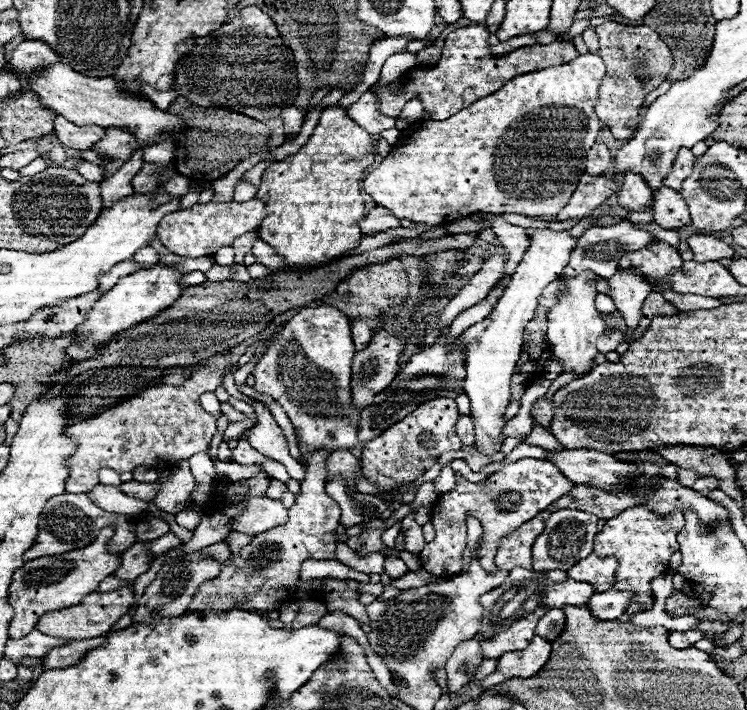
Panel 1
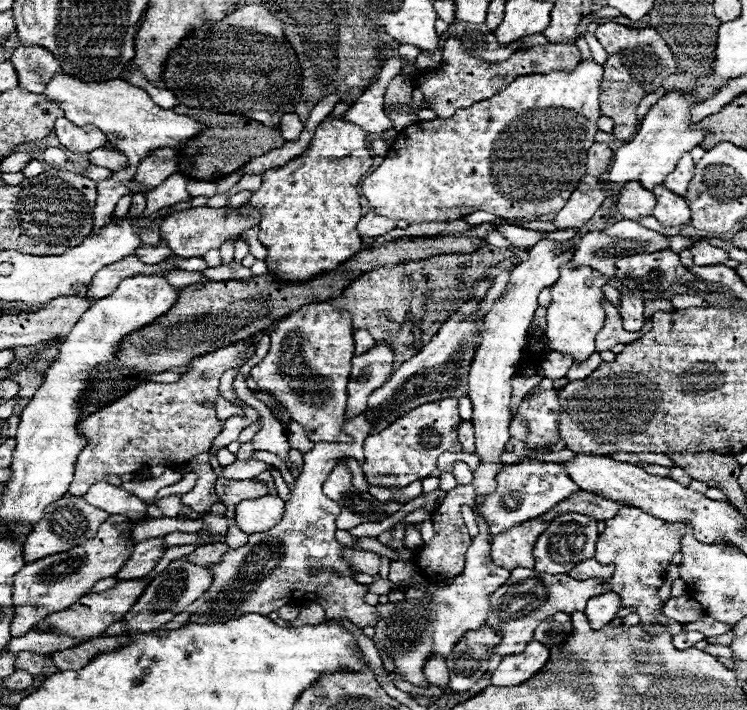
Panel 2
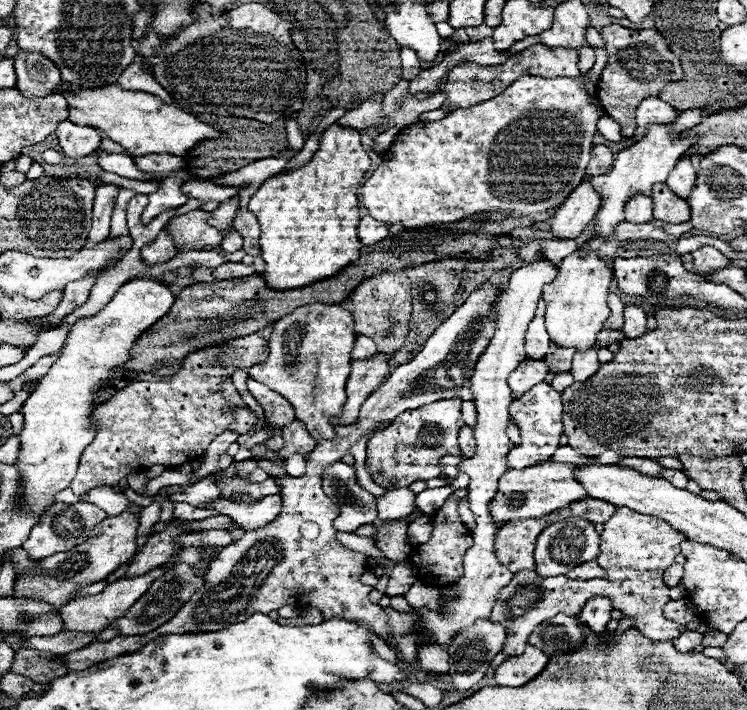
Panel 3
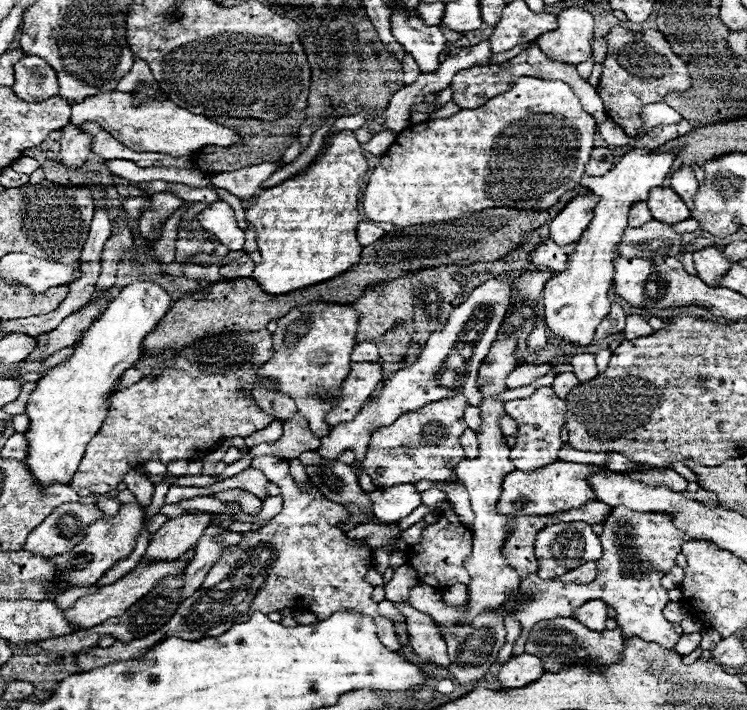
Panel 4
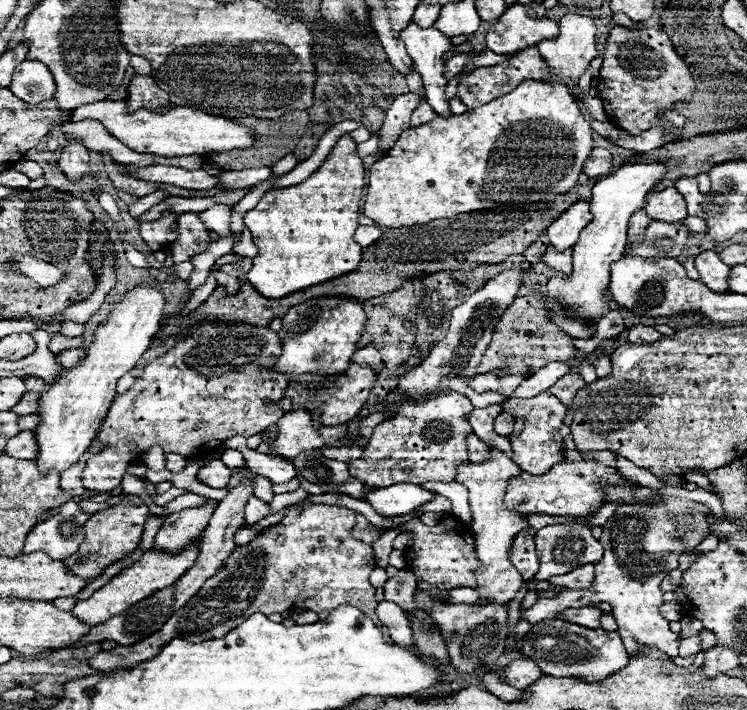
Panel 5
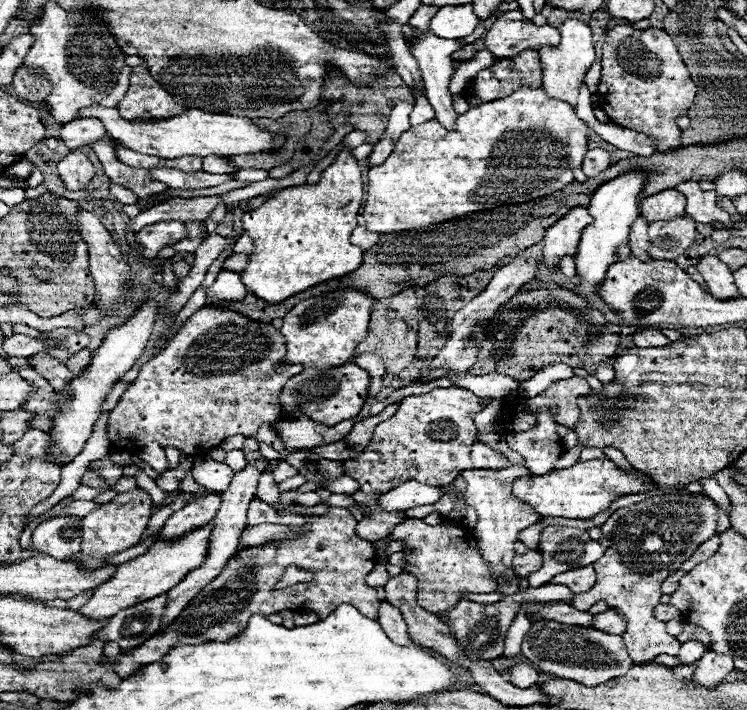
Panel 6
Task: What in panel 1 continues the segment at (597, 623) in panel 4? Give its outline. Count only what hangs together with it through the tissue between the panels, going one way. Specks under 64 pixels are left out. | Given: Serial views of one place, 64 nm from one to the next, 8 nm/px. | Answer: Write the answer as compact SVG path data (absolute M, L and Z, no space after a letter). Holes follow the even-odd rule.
M608 590L594 594L588 600L588 608L596 620L616 620L624 614L624 610L630 606L632 594L630 592L618 592L618 590Z

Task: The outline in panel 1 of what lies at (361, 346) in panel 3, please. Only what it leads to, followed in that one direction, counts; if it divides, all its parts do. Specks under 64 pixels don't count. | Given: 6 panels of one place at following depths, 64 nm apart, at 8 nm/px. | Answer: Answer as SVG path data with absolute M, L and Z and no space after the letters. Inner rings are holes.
M352 322L352 338L356 344L356 352L360 352L362 348L366 348L366 344L370 344L372 332L366 326L366 322Z

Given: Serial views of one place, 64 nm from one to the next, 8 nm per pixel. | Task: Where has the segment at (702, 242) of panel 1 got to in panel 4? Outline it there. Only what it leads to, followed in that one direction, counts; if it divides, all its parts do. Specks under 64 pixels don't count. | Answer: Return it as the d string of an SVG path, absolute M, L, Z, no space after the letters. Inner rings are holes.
M712 246L694 252L694 264L700 280L704 280L710 286L720 286L720 280L722 280L720 276L726 274L726 270L730 270L730 262L724 260L720 250Z

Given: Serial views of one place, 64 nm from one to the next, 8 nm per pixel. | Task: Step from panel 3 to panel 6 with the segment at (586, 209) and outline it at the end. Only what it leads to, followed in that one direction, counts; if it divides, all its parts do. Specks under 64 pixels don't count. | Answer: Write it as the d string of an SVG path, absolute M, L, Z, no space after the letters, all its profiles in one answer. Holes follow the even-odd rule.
M572 208L572 212L568 212L552 228L548 228L542 254L544 266L558 268L558 262L564 256L574 258L578 252L580 236L588 224L592 224L592 216L586 212L586 208Z

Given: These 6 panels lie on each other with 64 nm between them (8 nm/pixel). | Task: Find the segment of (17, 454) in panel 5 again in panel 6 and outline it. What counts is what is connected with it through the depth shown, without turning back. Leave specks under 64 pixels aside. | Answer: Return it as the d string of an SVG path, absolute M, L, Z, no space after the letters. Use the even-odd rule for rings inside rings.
M28 430L22 440L14 442L14 454L18 456L30 456L30 458L46 458L50 446L54 444L52 436L48 436L42 430Z

